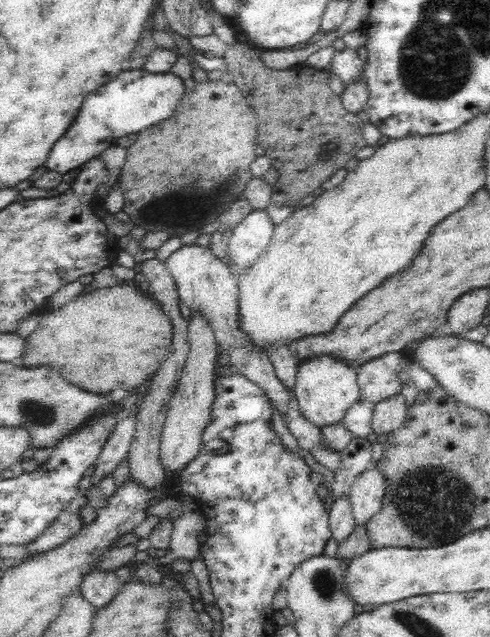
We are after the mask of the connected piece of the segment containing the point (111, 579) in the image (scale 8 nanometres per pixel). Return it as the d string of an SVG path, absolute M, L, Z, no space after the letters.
M94 570L85 576L81 594L95 609L100 609L112 602L122 586L114 571Z

